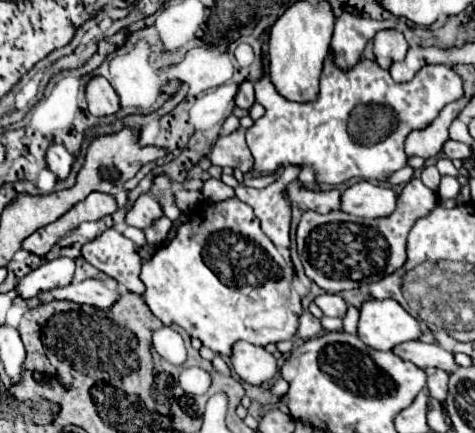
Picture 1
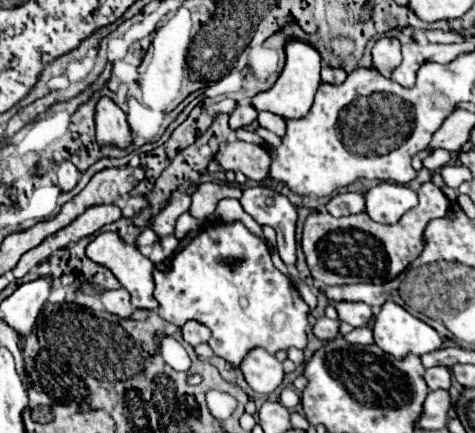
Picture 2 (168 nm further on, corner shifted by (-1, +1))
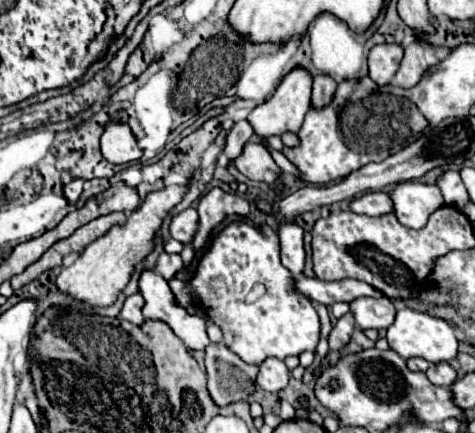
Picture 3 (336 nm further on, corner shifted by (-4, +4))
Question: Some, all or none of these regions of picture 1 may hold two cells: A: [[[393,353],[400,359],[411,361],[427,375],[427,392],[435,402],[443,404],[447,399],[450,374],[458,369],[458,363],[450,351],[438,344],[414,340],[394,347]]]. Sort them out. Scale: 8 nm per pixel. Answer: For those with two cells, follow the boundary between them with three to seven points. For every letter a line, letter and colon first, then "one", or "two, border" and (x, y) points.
A: two, border (423, 370), (427, 367), (437, 367), (441, 368), (448, 375)

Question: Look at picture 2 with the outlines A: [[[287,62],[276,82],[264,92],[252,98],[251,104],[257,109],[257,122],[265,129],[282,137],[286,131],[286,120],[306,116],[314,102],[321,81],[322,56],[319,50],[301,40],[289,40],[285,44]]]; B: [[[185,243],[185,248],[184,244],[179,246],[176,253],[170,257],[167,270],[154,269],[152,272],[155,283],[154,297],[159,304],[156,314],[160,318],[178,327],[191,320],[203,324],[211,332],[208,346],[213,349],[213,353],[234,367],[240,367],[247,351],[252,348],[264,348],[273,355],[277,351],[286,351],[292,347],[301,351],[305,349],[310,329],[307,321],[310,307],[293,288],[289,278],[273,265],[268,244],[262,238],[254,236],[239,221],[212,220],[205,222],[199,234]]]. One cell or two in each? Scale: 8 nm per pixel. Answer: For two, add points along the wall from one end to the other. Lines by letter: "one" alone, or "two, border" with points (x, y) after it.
A: two, border (258, 111), (260, 109), (267, 109), (280, 115), (285, 120)
B: one

